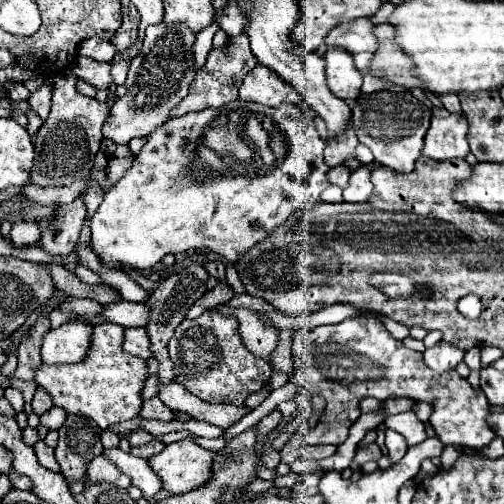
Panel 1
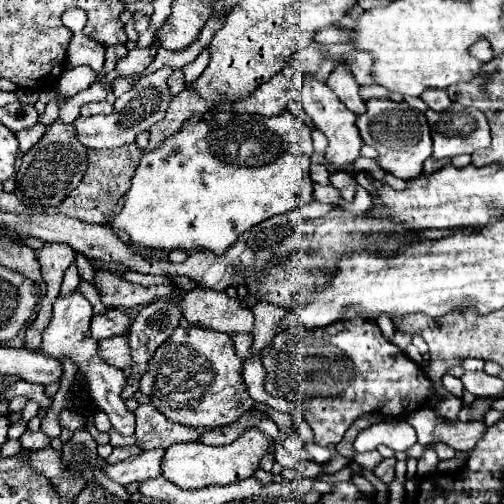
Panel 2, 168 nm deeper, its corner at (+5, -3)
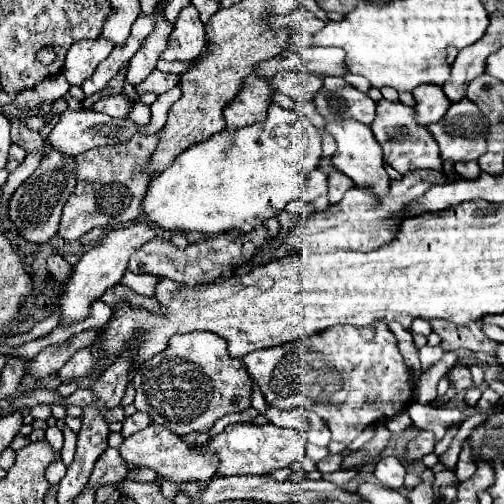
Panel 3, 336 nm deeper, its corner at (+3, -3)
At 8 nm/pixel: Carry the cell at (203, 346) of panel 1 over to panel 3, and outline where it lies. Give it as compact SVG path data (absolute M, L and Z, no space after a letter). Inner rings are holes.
M211 332L175 334L165 352L155 354L135 370L135 408L147 412L155 424L165 424L175 434L209 432L211 426L231 412L251 406L251 378L239 358L227 352L227 342Z

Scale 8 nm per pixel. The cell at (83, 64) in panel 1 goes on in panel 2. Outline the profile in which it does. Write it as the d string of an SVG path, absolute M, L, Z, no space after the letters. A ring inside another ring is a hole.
M153 40L153 44L149 44L147 48L131 50L123 60L117 62L117 70L123 76L131 76L131 74L137 74L137 72L145 70L153 62L159 46L161 46L161 40Z

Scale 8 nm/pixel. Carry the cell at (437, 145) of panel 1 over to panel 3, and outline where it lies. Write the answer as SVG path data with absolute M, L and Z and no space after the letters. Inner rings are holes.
M467 100L453 104L439 122L427 128L435 136L443 160L477 160L487 152L489 120Z

